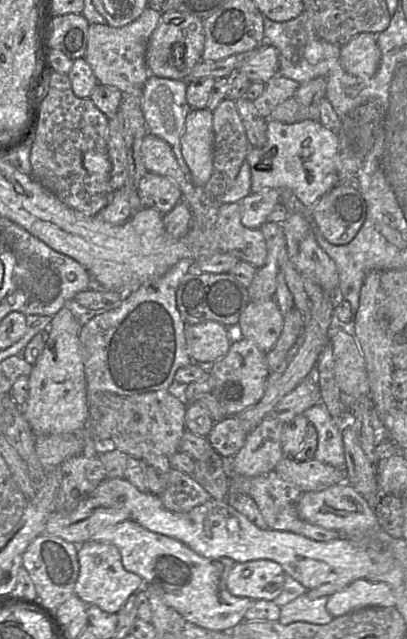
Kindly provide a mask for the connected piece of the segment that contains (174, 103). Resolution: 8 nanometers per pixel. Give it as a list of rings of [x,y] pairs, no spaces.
[[[149,75],[142,87],[142,111],[149,132],[166,141],[187,178],[191,178],[190,170],[182,156],[180,139],[185,130],[185,121],[191,108],[186,99],[188,82],[185,80],[168,79]]]

